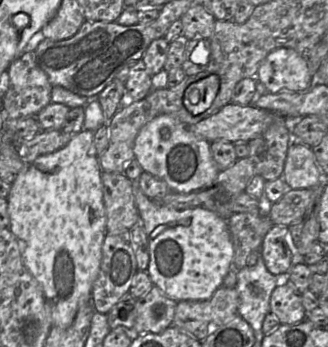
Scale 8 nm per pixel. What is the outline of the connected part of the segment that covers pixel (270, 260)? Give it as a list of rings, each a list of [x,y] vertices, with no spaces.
[[[273,225],[261,245],[262,258],[268,271],[274,275],[289,271],[292,267],[294,250],[289,228]]]

